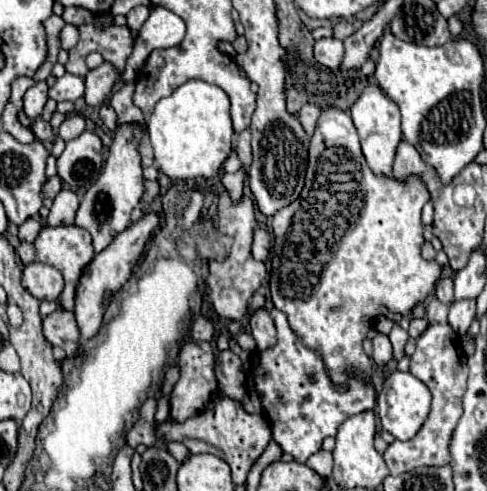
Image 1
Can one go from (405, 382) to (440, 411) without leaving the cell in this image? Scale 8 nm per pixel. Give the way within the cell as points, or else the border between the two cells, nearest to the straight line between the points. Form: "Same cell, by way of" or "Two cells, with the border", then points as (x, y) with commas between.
Two cells, with the border (395, 439), (400, 441), (412, 439), (420, 430), (420, 427), (422, 427), (430, 412), (430, 390), (421, 379), (412, 375), (409, 370)

